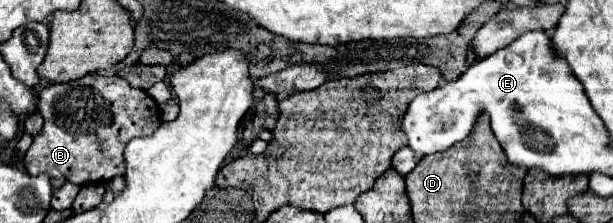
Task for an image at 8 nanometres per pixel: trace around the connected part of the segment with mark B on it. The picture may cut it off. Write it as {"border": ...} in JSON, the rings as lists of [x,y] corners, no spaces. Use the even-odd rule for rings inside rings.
{"border":[[[88,74],[80,80],[74,80],[74,82],[68,82],[68,84],[52,84],[52,86],[46,86],[40,96],[38,96],[38,112],[42,114],[44,118],[44,126],[42,126],[42,132],[32,140],[32,146],[28,148],[26,152],[26,158],[24,158],[24,164],[26,164],[26,170],[32,174],[32,176],[38,176],[38,174],[48,174],[50,182],[54,188],[60,188],[62,186],[62,180],[70,180],[72,184],[90,184],[90,182],[108,182],[112,180],[114,176],[118,174],[124,174],[124,158],[122,158],[122,152],[126,148],[126,144],[136,138],[136,136],[146,136],[148,132],[154,132],[158,126],[160,126],[160,114],[158,114],[158,104],[140,88],[132,88],[124,78],[118,78],[118,76],[96,76],[96,74]]]}

